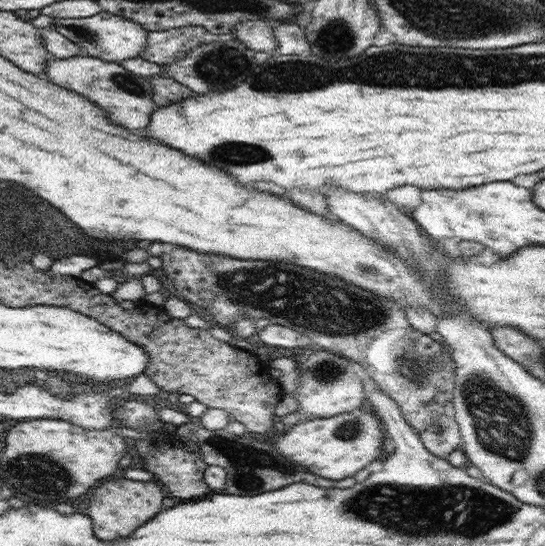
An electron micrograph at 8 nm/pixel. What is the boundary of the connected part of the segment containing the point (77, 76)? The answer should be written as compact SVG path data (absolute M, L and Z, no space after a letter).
M86 54L62 60L50 57L46 62L46 73L44 78L70 88L74 92L80 92L94 102L98 102L102 108L108 110L114 124L120 124L128 130L144 130L150 124L150 116L154 112L154 87L151 77L145 77L122 68L119 63L104 61Z

